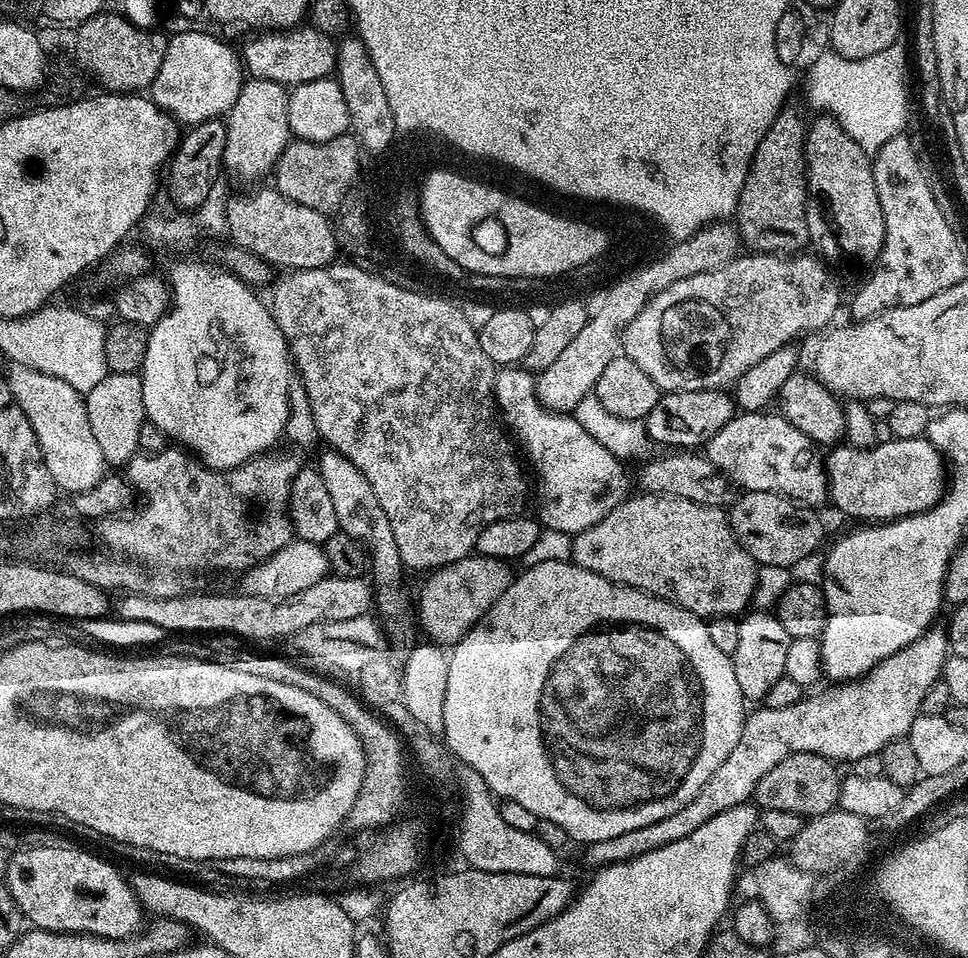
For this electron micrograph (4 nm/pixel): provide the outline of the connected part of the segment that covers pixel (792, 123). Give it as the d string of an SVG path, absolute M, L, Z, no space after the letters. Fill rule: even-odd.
M791 106L785 107L770 124L770 130L758 142L752 161L748 167L748 177L740 191L740 201L736 203L734 223L740 233L743 247L752 254L800 254L808 244L808 170L805 160L806 120Z

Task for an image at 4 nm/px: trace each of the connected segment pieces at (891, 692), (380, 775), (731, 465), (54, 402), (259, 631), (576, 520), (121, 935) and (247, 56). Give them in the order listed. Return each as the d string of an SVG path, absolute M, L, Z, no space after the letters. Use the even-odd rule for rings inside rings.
M933 626L910 642L910 646L878 662L878 666L871 668L865 676L828 686L832 688L826 689L824 696L805 695L797 704L786 706L783 710L760 706L757 712L749 711L744 718L742 738L738 738L726 762L714 770L710 782L698 790L695 798L686 802L682 810L674 810L670 818L662 818L658 822L650 822L650 826L638 826L638 830L587 845L583 851L589 869L605 868L607 864L626 862L635 856L648 854L650 850L670 846L670 842L678 842L694 834L694 830L710 822L714 814L749 803L755 797L756 787L763 776L770 774L770 770L774 770L774 766L790 754L805 752L825 756L833 762L853 762L881 752L891 740L907 737L910 726L920 715L926 690L941 679L944 661L949 655L947 631Z
M237 650L230 658L230 670L246 670L246 674L258 674L262 678L274 678L274 682L286 682L286 686L298 686L298 690L306 690L314 694L314 698L326 702L356 731L358 738L364 744L364 753L368 756L368 769L364 775L364 788L356 800L354 809L355 819L360 819L364 830L379 829L376 820L384 821L384 816L392 812L392 800L400 796L400 760L406 756L405 745L395 731L381 717L377 716L355 691L343 688L324 676L319 676L311 667L303 668L292 660L283 660L282 657L263 656L260 652L244 652Z
M740 412L706 445L710 463L746 492L782 494L797 504L820 506L828 500L828 469L821 449L779 414Z
M16 363L7 365L8 389L16 400L16 405L26 414L34 434L38 438L38 446L42 450L42 458L46 462L46 470L50 478L55 482L57 489L68 491L68 494L90 490L106 475L104 455L94 439L94 430L90 430L90 418L84 405L85 397L78 390L74 390L68 382L60 378L52 377L50 374L40 373L30 366Z
M329 574L299 594L286 594L282 598L262 598L247 594L188 595L158 599L129 593L120 598L122 600L117 606L115 603L114 610L124 620L150 622L168 632L228 633L244 641L280 640L283 636L294 638L306 630L306 626L314 626L318 622L346 622L346 618L367 616L374 604L373 585L363 575L340 577Z
M504 366L497 371L496 381L494 382L494 394L496 395L496 406L499 415L502 417L503 423L510 429L511 435L514 437L515 443L528 455L528 460L532 463L532 468L536 471L536 484L534 480L534 496L536 492L536 512L541 525L545 529L548 528L552 532L568 532L567 534L575 534L586 530L590 526L594 526L594 522L602 522L602 518L606 518L606 514L610 514L610 510L614 510L623 502L629 499L628 480L630 484L630 472L627 472L625 465L614 455L610 454L610 450L606 450L606 446L602 446L602 442L598 442L598 438L590 438L590 434L586 434L586 430L582 430L582 426L576 421L575 415L565 414L563 412L552 412L544 405L536 396L536 376L529 372L523 366Z
M24 846L13 851L10 858L12 861L8 864L6 887L14 902L18 902L25 921L33 929L42 932L74 932L121 942L131 941L141 931L146 913L131 883L110 861L92 852L83 852L77 846Z
M297 26L287 30L264 30L252 34L242 48L243 71L249 77L258 80L269 80L287 86L289 89L298 87L302 82L329 79L336 70L337 41L333 37L322 34L311 26Z

